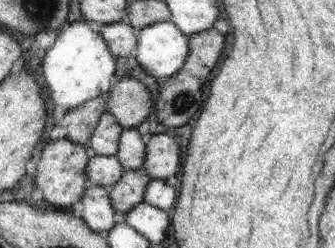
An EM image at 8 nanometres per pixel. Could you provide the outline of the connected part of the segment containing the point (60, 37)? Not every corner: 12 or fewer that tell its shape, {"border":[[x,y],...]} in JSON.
{"border":[[86,20],[63,25],[44,57],[54,107],[108,93],[117,58]]}

